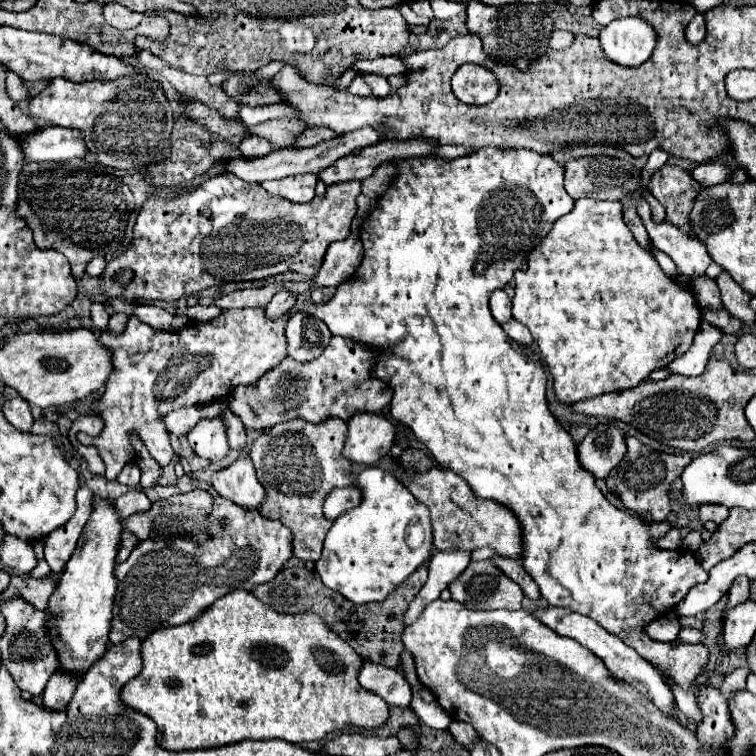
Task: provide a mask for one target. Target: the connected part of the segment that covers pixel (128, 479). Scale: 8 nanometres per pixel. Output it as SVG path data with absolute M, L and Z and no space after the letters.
M126 464L126 468L118 474L116 482L126 484L126 486L130 486L130 488L138 486L138 484L140 484L140 468L138 468L138 464Z

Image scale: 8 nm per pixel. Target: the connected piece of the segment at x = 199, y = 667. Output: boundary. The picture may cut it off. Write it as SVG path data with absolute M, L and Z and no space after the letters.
M234 590L222 600L216 600L198 620L184 624L184 626L172 626L172 628L160 628L152 632L144 642L142 642L142 656L144 656L144 670L138 678L134 678L126 688L122 688L122 702L134 706L148 718L152 718L158 724L158 744L164 750L180 752L180 750L204 750L204 748L218 748L226 744L236 744L242 740L266 740L266 738L280 738L292 744L300 742L310 742L310 740L322 740L326 734L334 730L342 730L346 726L356 726L356 728L380 728L388 720L388 704L380 698L374 696L372 692L366 692L360 682L358 674L362 668L362 658L344 642L334 636L334 632L320 620L320 616L314 614L278 614L270 606L262 604L256 600L250 592L246 590Z

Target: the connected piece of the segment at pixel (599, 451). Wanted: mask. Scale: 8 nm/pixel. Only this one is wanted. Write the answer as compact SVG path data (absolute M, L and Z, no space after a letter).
M598 424L578 446L582 468L590 470L596 478L606 478L624 454L624 432L614 424Z

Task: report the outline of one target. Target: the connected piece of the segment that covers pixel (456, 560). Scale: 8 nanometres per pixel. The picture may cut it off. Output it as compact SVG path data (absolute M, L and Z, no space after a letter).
M450 548L450 550L436 552L430 562L428 580L422 586L422 590L418 592L418 596L410 602L410 606L404 614L404 624L414 622L422 614L422 608L426 608L426 604L436 600L440 596L440 592L444 588L448 588L450 582L456 580L458 574L462 574L462 570L466 570L468 564L470 564L470 552L466 552L466 550Z

